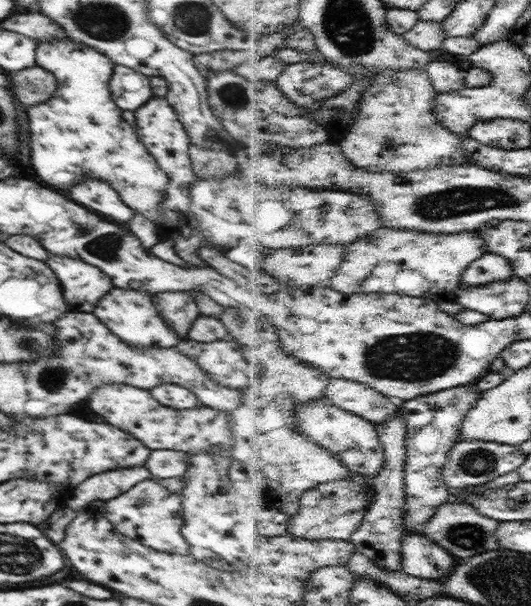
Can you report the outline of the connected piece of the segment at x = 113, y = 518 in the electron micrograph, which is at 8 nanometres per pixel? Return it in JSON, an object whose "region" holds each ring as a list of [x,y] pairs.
{"region":[[[153,477],[141,481],[117,497],[106,500],[103,509],[112,528],[125,538],[136,539],[140,544],[168,554],[189,555],[190,545],[182,536],[184,513],[182,498],[162,487]]]}

